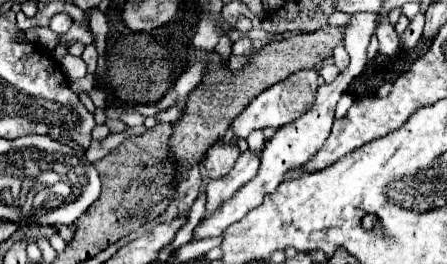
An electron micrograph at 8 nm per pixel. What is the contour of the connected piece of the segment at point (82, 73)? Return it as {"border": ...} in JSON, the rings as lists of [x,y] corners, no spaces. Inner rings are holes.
{"border":[[[66,55],[66,57],[62,59],[60,67],[62,67],[62,71],[66,73],[68,81],[82,79],[82,77],[86,77],[86,73],[88,73],[88,65],[84,63],[84,59],[82,59],[82,57],[74,57],[74,55]]]}

